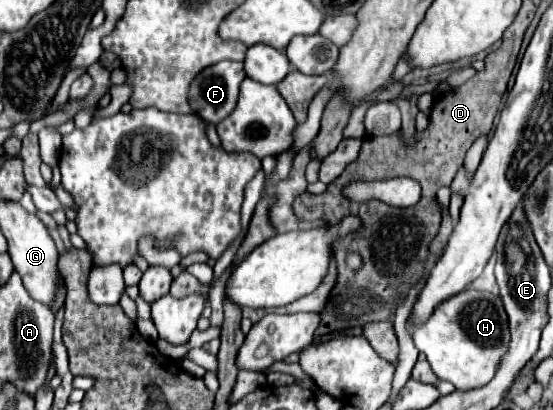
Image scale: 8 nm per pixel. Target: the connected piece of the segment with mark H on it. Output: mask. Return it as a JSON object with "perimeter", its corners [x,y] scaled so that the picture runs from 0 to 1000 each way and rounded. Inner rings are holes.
{"perimeter":[[[839,705],[828,720],[799,734],[792,749],[785,749],[770,783],[745,793],[741,817],[752,851],[770,866],[788,920],[814,929],[828,954],[879,939],[922,837],[908,729],[857,705]]]}

